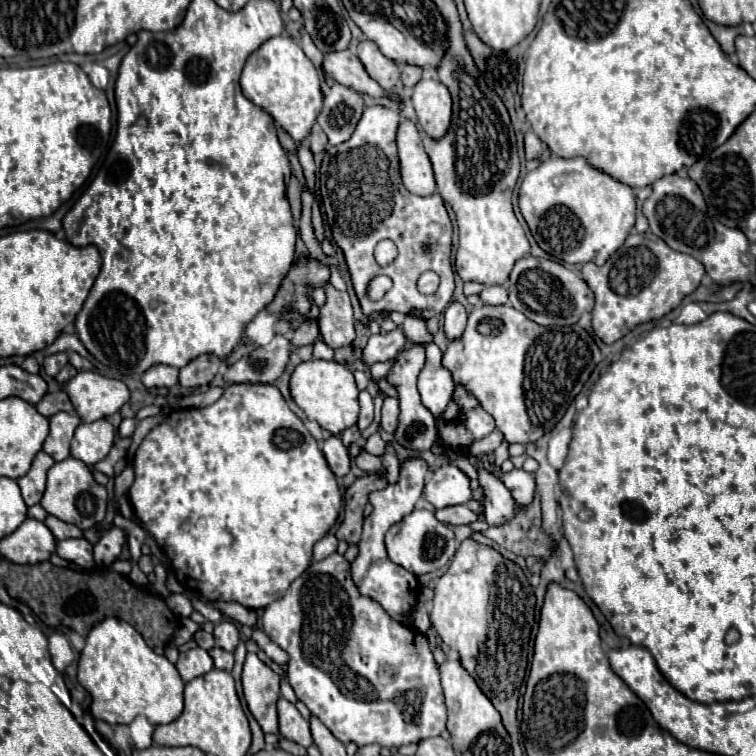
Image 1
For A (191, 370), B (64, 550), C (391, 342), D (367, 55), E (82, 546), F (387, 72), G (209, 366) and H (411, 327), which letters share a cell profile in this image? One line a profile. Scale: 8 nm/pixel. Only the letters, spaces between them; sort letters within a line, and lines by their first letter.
A G
B E
C
D F
H

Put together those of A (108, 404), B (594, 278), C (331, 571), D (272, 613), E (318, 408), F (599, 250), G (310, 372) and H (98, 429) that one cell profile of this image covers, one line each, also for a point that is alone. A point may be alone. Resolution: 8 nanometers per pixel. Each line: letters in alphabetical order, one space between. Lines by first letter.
A
B
C D
E G
F
H

